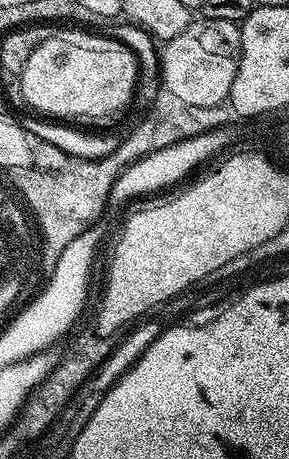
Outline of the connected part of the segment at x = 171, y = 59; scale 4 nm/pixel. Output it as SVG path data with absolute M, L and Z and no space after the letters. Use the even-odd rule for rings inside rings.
M195 18L176 37L165 40L160 51L160 83L185 104L220 106L230 97L232 81L236 81L238 58L242 52L242 29L232 21Z

